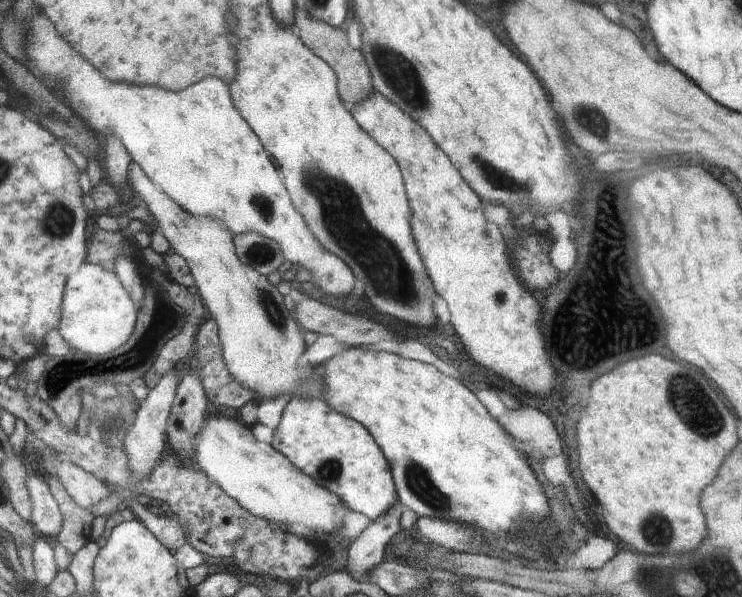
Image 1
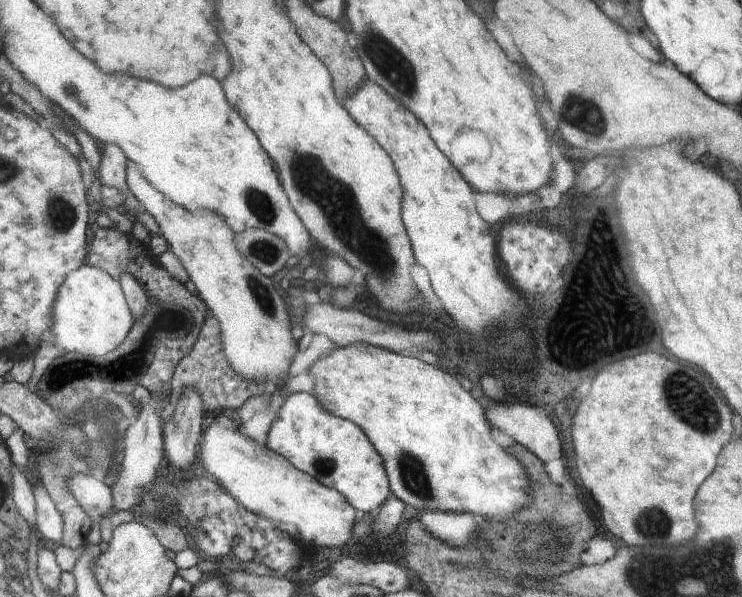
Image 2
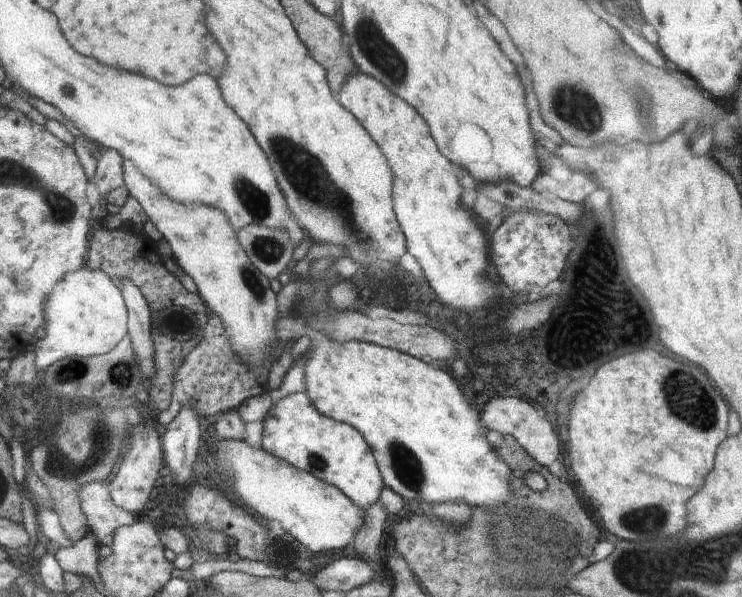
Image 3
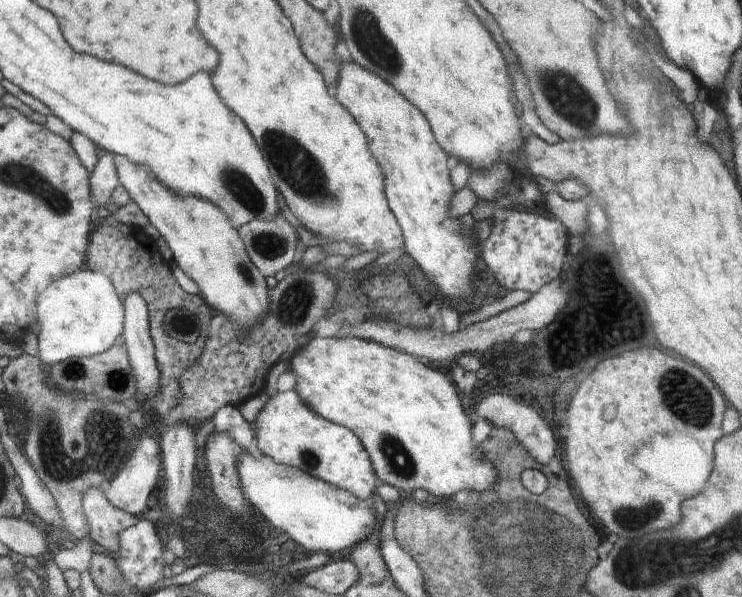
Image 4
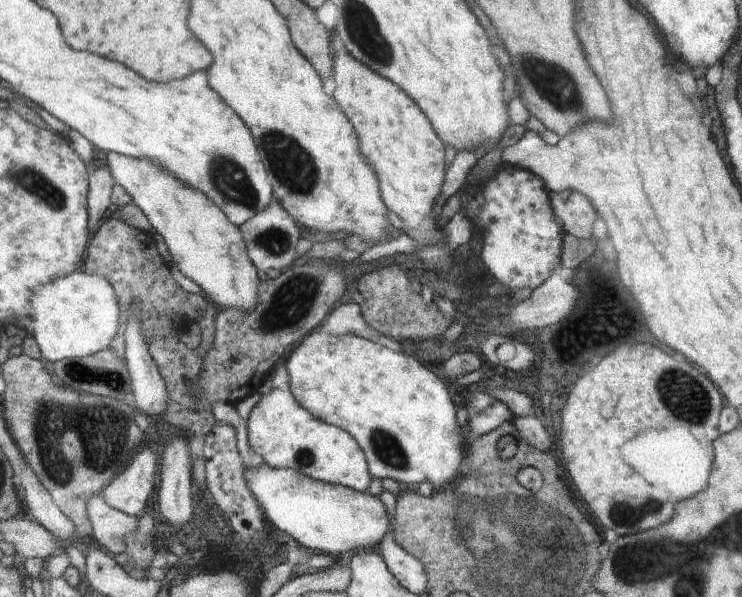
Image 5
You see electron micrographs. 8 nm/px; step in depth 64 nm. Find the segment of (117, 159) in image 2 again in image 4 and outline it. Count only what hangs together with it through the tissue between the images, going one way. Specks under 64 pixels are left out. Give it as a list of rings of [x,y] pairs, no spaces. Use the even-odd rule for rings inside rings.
[[[108,152],[99,160],[96,170],[91,174],[91,188],[98,220],[115,209],[113,194],[121,185],[115,156],[116,154]]]

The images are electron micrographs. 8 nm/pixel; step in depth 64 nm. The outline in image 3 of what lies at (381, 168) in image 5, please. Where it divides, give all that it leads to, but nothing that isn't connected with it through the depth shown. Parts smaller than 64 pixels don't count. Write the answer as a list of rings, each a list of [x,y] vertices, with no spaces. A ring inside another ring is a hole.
[[[361,71],[351,76],[338,97],[344,108],[348,108],[362,122],[390,164],[391,172],[394,174],[394,188],[392,188],[394,208],[398,212],[397,216],[400,216],[400,224],[404,224],[404,236],[408,236],[408,252],[418,260],[418,264],[426,272],[427,281],[437,294],[437,298],[446,306],[452,306],[456,310],[484,312],[496,296],[494,284],[482,278],[484,272],[474,272],[474,270],[486,270],[488,262],[484,230],[480,230],[480,226],[474,224],[474,218],[470,218],[468,212],[460,206],[460,196],[464,187],[456,178],[456,170],[448,162],[448,157],[443,155],[436,144],[430,125],[415,108],[412,108],[412,105],[392,93],[375,77],[363,74]]]

